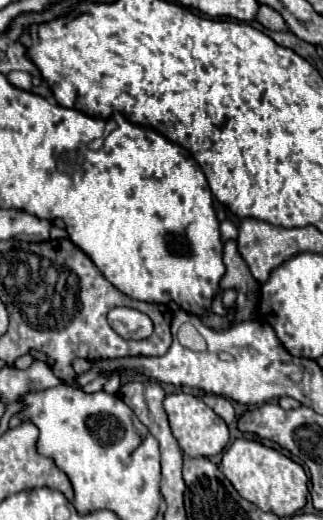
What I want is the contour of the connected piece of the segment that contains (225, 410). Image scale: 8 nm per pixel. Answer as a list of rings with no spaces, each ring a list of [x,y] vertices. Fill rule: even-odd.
[[[204,393],[202,395],[202,399],[204,399],[204,403],[206,405],[210,405],[226,423],[232,423],[234,419],[236,419],[236,413],[234,413],[234,407],[232,407],[232,403],[228,401],[228,399],[224,399],[224,397],[218,397],[218,395],[208,395],[208,393]]]

